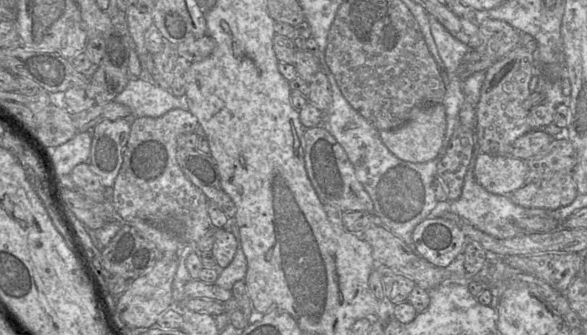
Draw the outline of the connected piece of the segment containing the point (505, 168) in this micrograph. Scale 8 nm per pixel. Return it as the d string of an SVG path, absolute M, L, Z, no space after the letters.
M480 153L475 160L476 182L492 194L511 195L526 184L528 165L526 161L505 156Z

